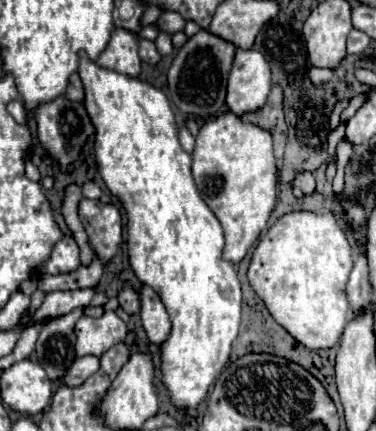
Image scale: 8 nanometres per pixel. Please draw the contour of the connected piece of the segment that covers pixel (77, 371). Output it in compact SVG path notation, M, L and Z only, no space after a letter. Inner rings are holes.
M86 355L86 357L78 357L70 367L68 367L68 373L64 373L64 377L60 377L60 385L66 385L66 387L78 387L82 385L90 375L94 375L100 367L100 361L98 357L92 357L92 355Z

